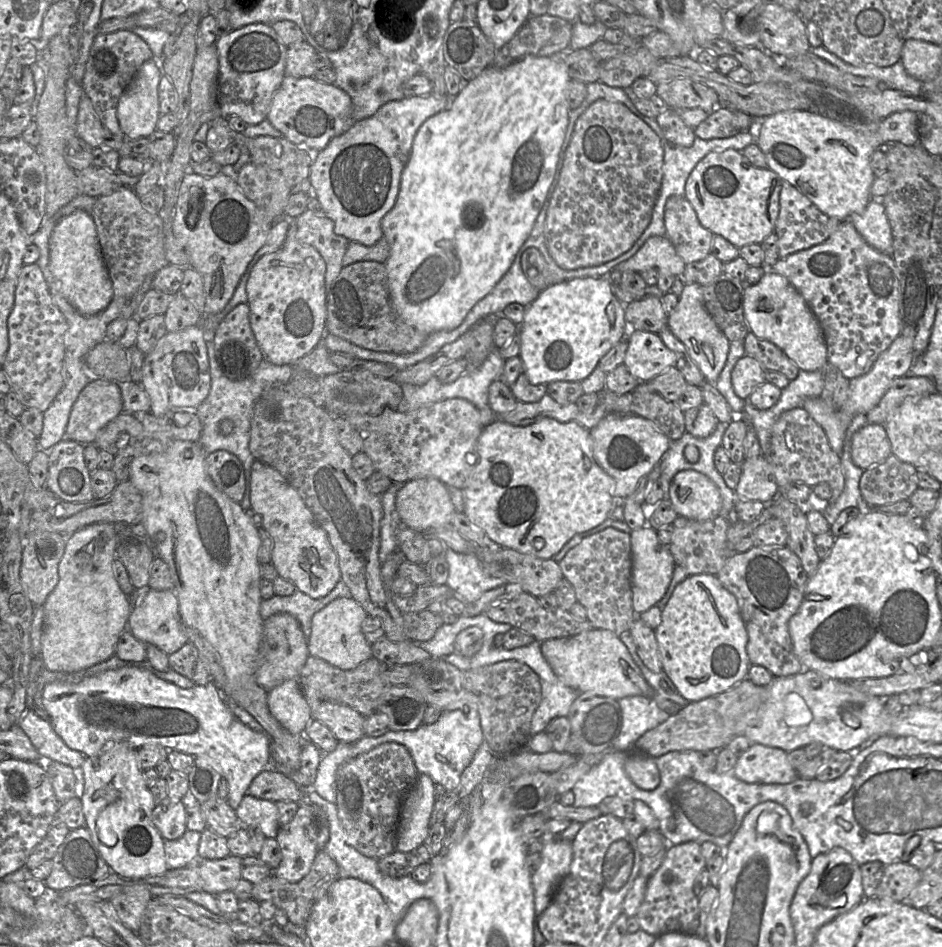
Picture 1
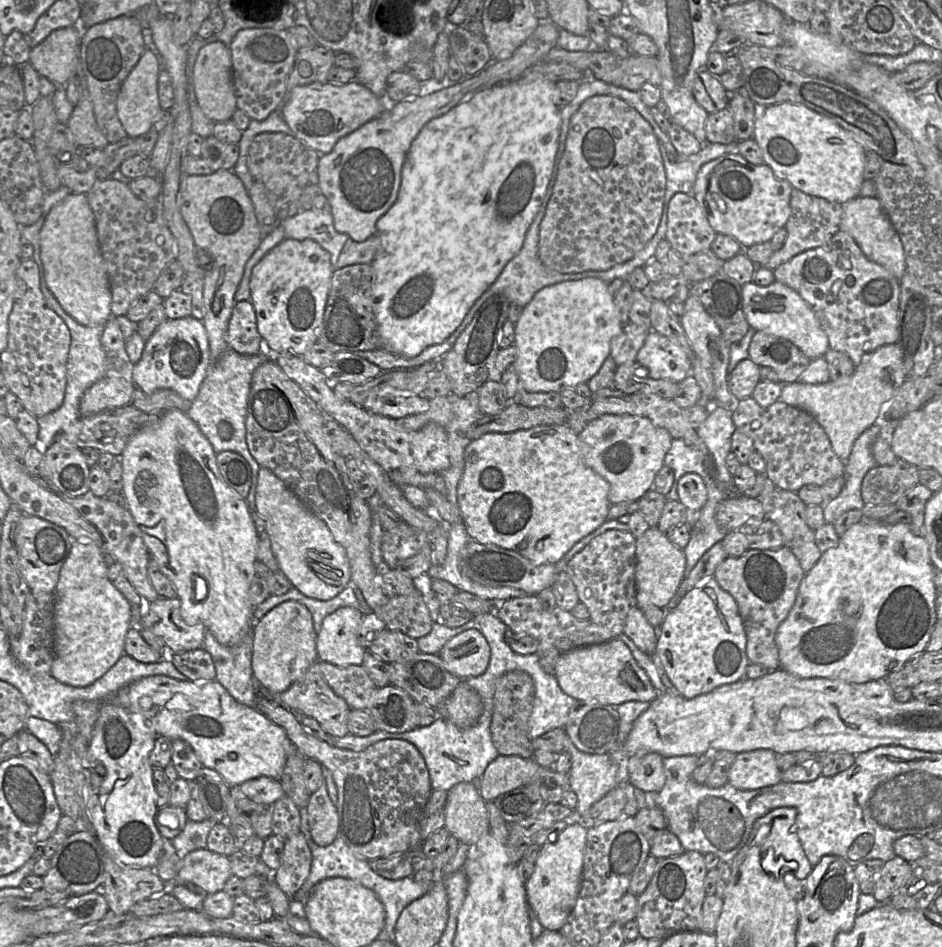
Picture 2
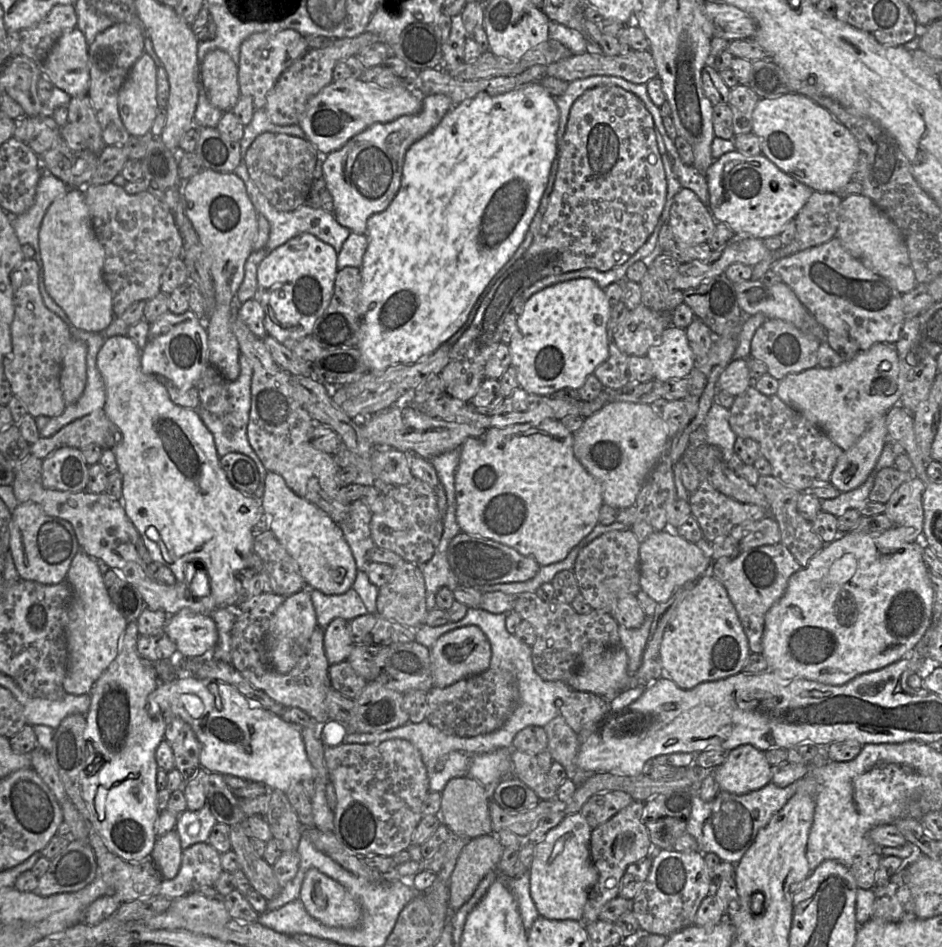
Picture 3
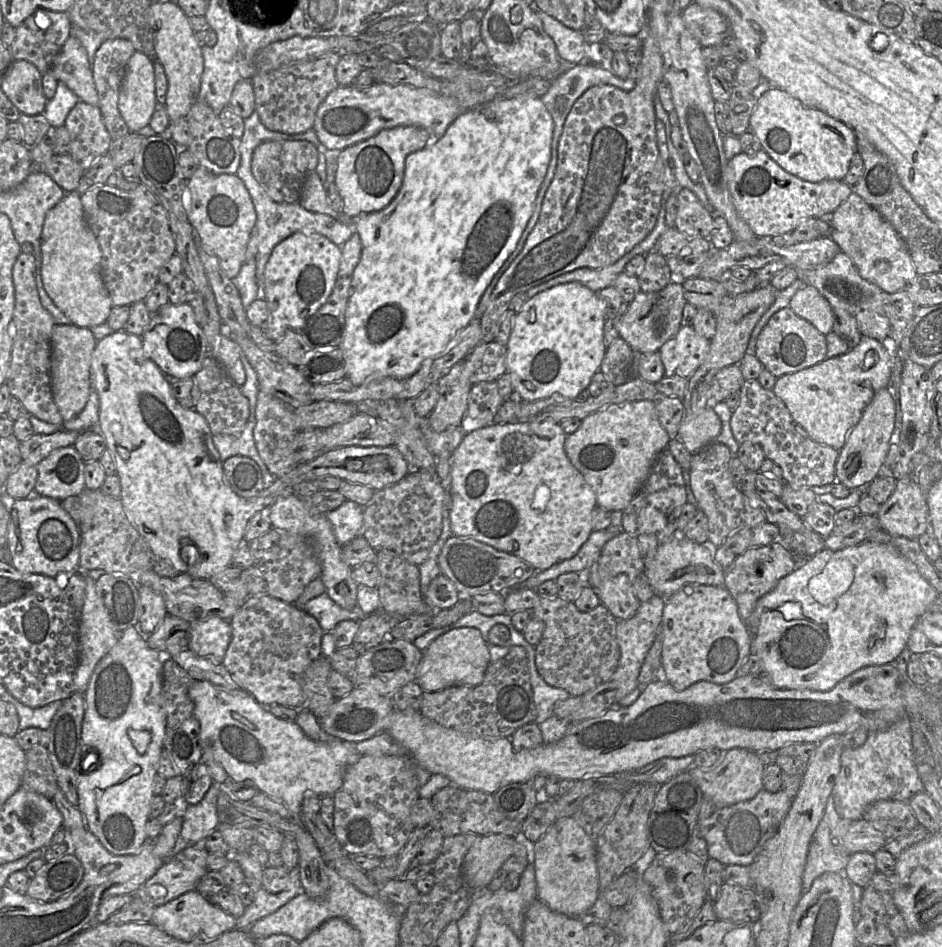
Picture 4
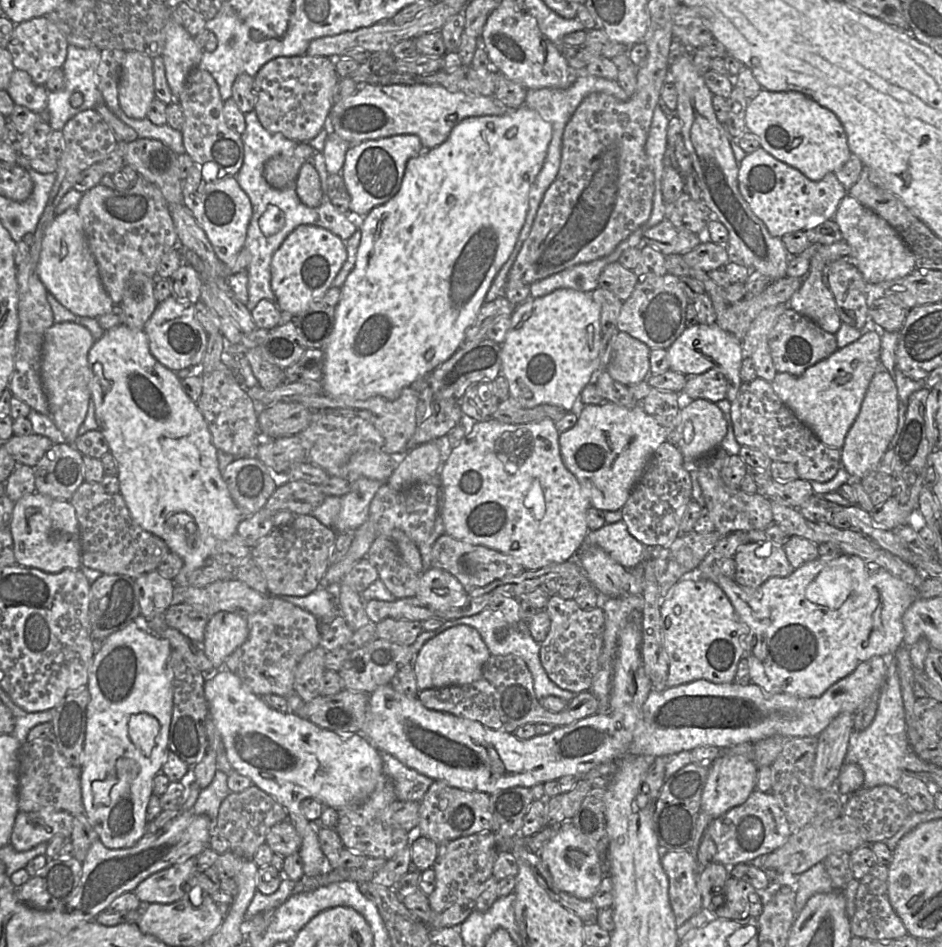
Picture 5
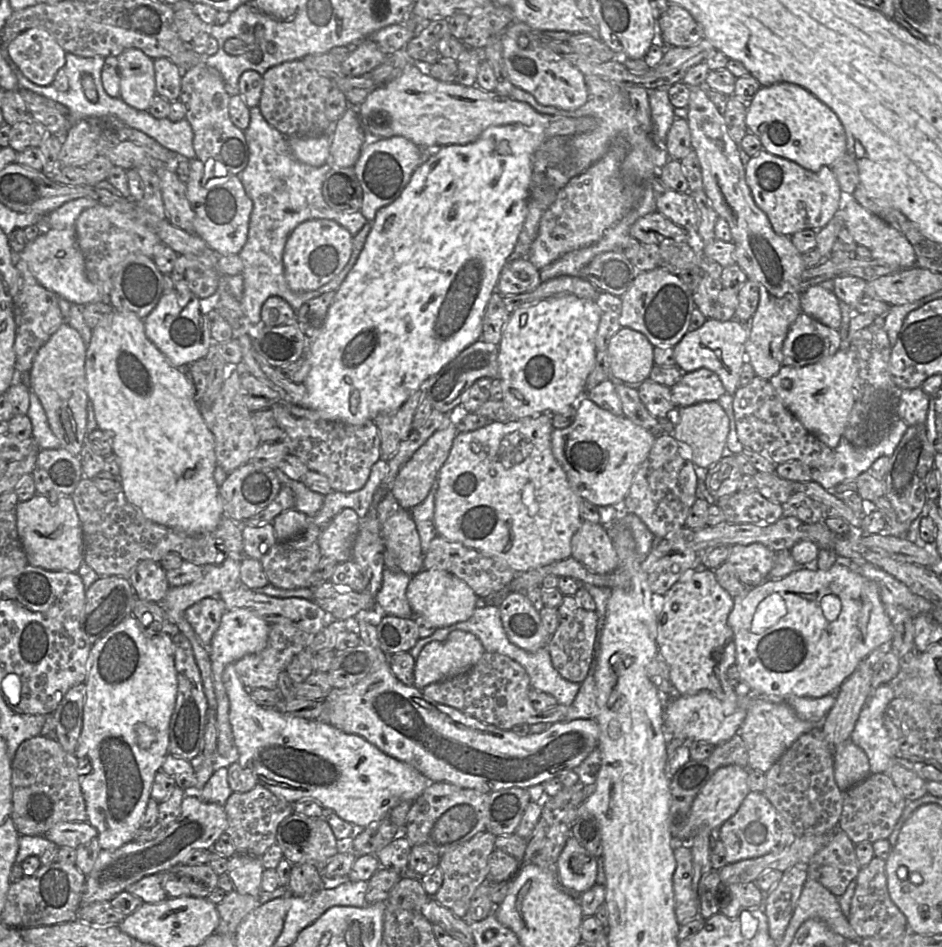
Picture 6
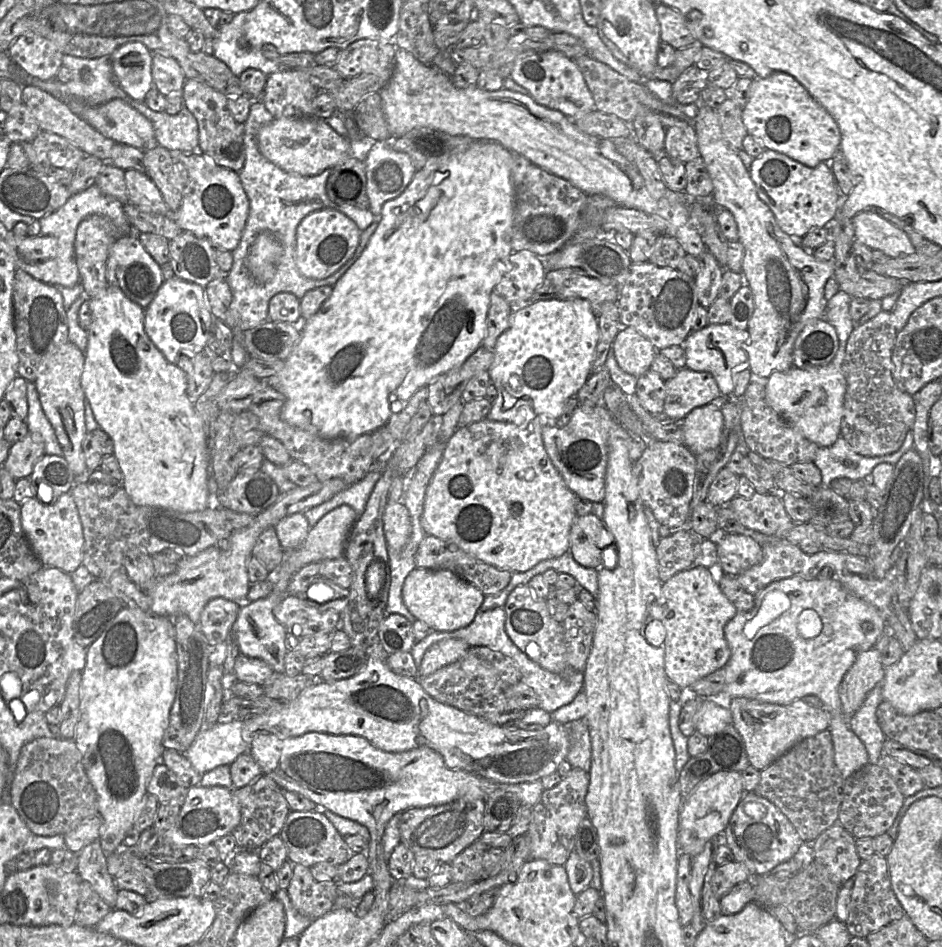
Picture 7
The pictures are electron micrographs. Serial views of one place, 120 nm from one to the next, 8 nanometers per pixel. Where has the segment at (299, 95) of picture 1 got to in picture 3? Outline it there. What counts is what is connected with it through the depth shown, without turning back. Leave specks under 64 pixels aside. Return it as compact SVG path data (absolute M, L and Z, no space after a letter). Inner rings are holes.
M362 79L333 81L312 97L298 125L318 151L330 154L352 137L376 123L389 123L401 116L417 114L422 109L422 96L407 84L382 88Z

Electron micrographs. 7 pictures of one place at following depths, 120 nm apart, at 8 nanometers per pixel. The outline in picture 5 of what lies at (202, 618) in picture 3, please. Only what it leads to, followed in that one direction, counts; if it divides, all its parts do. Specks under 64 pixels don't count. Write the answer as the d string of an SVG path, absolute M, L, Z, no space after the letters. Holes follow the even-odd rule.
M221 611L209 619L200 646L215 670L219 670L224 668L228 656L247 640L248 635L246 617Z

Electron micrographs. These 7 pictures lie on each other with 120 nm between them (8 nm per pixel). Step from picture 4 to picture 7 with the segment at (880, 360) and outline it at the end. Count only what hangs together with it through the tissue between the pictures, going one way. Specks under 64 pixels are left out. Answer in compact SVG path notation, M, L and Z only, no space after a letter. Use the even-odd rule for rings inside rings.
M832 363L810 369L791 367L773 373L766 380L766 399L770 407L819 448L832 446L841 434L845 392L842 370Z

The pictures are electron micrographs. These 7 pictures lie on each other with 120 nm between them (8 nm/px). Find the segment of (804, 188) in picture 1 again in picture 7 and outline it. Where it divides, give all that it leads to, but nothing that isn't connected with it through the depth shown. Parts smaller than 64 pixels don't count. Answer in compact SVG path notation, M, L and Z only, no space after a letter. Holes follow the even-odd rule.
M775 71L765 78L752 79L750 100L743 109L743 123L748 134L760 140L767 149L810 168L832 161L840 149L841 132L834 118L786 72Z

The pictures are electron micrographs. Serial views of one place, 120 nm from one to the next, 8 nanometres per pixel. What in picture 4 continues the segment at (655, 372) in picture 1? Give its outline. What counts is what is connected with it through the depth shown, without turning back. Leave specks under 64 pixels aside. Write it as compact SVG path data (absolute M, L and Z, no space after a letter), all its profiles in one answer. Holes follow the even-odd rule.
M682 326L658 351L665 376L690 378L709 353L710 344L711 340L699 335L693 327Z

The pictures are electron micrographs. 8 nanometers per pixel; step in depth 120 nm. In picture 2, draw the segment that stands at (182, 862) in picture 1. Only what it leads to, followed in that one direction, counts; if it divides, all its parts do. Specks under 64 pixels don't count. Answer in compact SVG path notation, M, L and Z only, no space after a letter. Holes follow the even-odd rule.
M210 818L200 822L187 820L184 829L171 839L178 857L182 860L191 851L206 848L208 834L215 824Z

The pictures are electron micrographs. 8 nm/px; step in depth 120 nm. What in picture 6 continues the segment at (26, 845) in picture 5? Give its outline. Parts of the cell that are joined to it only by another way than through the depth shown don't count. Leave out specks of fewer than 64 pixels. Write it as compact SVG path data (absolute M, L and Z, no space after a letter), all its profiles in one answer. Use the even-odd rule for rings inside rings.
M63 821L55 824L44 836L58 847L68 846L76 849L97 837L98 831L87 821Z

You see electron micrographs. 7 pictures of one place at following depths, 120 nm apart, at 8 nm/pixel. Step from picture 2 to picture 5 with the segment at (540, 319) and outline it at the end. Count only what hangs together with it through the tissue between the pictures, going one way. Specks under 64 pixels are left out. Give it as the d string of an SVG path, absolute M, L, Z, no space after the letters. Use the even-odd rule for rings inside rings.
M562 288L542 297L529 298L511 315L511 326L502 344L501 373L508 380L510 396L524 408L549 404L571 412L582 390L596 377L602 339L601 307L591 293Z

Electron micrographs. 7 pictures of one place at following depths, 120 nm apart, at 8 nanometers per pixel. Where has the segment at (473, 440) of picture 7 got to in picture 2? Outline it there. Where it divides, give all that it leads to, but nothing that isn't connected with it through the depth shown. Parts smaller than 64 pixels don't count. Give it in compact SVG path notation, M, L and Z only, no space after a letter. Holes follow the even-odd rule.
M539 425L527 430L508 433L491 432L472 440L465 450L465 468L458 485L458 505L462 513L462 520L471 539L483 545L496 545L515 551L535 565L556 564L577 542L594 532L608 520L611 507L609 493L610 484L608 481L585 462L581 451L580 435L576 434L568 425Z

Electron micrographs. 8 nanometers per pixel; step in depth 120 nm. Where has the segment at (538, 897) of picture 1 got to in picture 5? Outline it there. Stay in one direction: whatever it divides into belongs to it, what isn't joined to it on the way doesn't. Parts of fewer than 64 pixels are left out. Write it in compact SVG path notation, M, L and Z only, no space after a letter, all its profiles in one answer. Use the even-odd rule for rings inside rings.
M571 820L562 822L558 833L540 850L554 886L569 895L590 900L602 881L601 855L591 846Z

